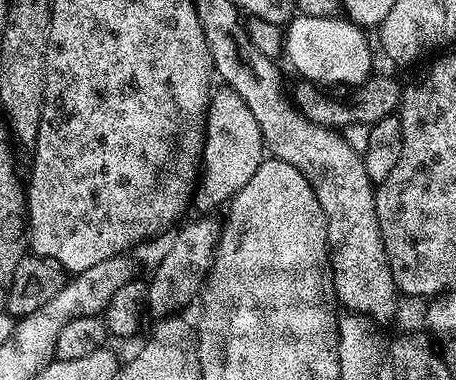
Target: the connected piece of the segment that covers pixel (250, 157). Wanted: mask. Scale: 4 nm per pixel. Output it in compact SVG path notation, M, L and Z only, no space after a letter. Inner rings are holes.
M227 88L211 95L206 109L206 121L202 126L204 149L202 151L202 173L194 186L194 206L200 212L216 212L220 206L231 202L232 197L242 188L254 172L258 172L261 162L265 161L266 151L258 120L246 108L242 96Z

